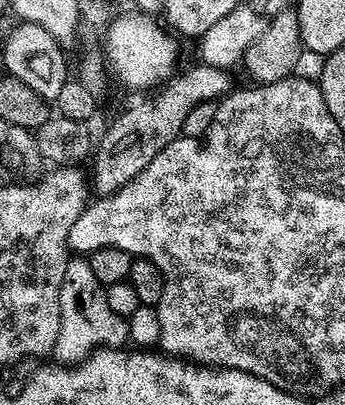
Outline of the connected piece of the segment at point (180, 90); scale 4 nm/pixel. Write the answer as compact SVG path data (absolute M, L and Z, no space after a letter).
M195 63L191 69L186 69L183 73L175 72L161 88L154 91L159 93L151 92L146 95L151 97L128 106L107 127L102 142L99 140L93 150L94 170L88 173L88 181L93 192L95 189L98 197L107 197L132 179L136 179L136 175L140 175L140 171L144 171L148 163L152 163L152 159L156 159L156 155L160 155L160 151L168 147L168 143L182 136L184 119L188 116L188 111L196 107L196 103L218 101L231 92L230 76L227 70Z

